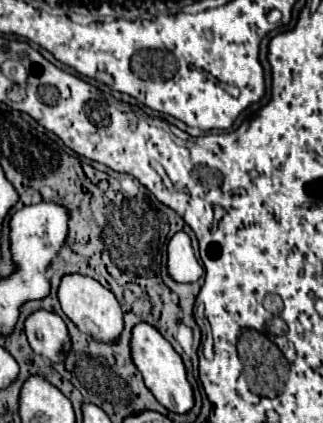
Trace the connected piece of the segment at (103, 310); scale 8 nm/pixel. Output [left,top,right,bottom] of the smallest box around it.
[58,275,124,343]

